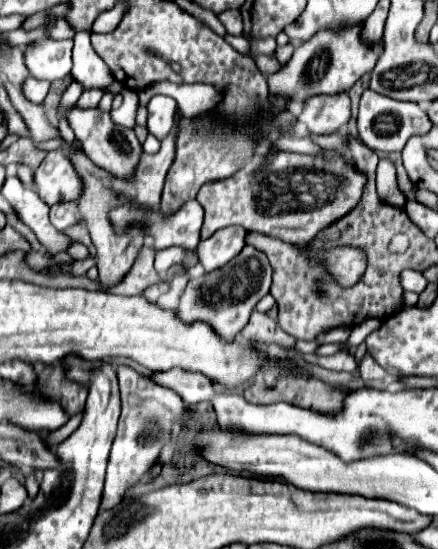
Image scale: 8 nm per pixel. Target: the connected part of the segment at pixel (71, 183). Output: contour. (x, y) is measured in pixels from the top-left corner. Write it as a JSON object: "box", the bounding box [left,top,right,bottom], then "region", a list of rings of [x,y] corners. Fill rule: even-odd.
{"box":[34,150,82,206],"region":[[[60,150],[46,154],[42,164],[34,172],[34,184],[38,196],[48,206],[78,200],[82,188],[72,162]]]}

